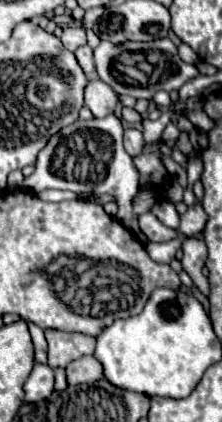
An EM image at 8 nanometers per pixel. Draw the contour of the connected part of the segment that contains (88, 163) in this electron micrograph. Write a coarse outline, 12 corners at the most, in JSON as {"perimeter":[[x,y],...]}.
{"perimeter":[[116,115],[50,137],[22,189],[116,197],[136,223],[140,173]]}

